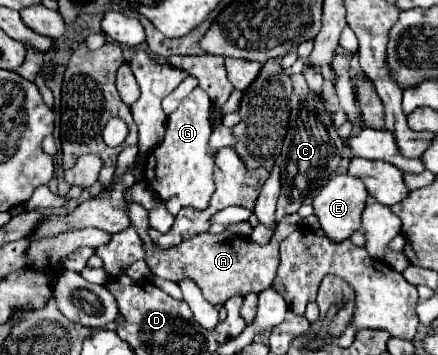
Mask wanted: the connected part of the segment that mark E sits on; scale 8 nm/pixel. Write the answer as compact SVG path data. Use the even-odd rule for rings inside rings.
M334 174L328 180L328 184L312 200L314 216L318 218L320 228L326 234L326 238L334 240L334 242L344 242L354 232L360 232L360 218L362 218L366 200L368 200L368 192L360 178L354 178L350 174Z

